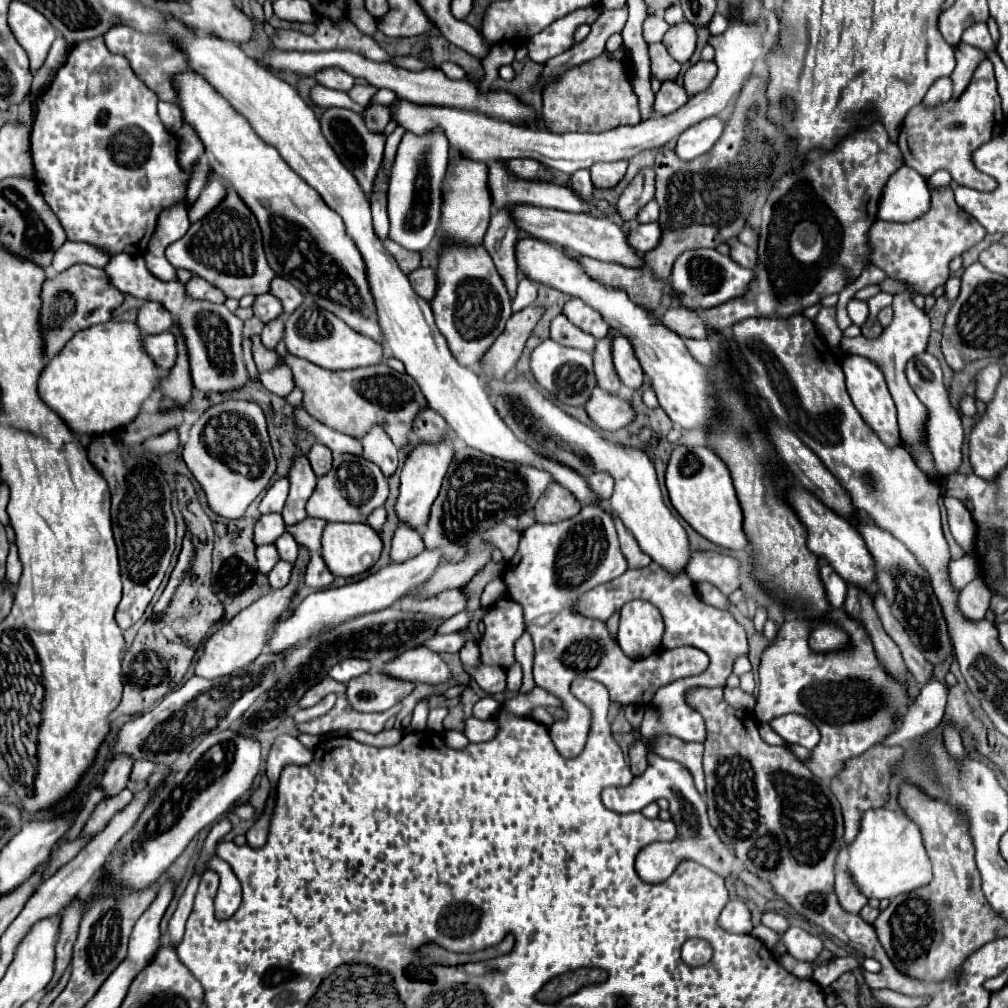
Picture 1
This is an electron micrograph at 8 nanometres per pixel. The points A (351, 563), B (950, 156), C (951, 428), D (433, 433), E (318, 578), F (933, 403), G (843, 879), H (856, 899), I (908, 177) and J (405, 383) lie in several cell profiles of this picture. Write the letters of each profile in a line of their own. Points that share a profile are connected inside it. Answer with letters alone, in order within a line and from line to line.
A
B
C F
D
E
G H
I
J

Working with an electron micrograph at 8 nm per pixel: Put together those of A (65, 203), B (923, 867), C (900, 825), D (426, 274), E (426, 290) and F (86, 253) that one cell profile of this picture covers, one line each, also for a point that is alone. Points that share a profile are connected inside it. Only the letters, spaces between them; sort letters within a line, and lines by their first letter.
A
B C
D E
F

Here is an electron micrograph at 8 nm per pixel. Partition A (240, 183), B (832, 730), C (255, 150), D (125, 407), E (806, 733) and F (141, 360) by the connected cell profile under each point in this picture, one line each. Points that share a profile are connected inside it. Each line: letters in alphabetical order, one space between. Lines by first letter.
A C
B
D F
E

